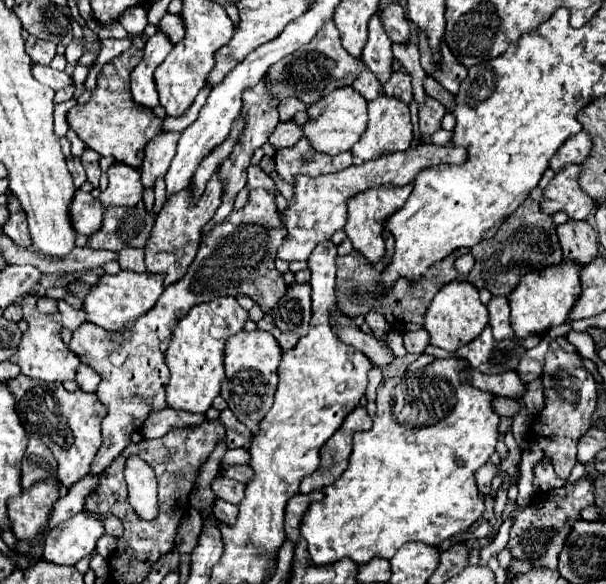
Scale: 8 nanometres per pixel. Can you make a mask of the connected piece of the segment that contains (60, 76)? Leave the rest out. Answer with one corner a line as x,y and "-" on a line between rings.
38,63
32,65
32,75
34,75
40,83
52,87
54,91
58,91
58,89
66,89
66,87
72,85
72,77
70,77
68,73
64,73
64,71
56,71
56,69
46,67
46,65
38,65

